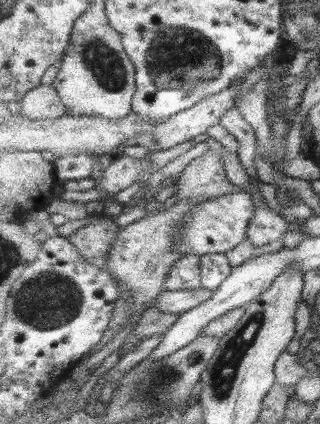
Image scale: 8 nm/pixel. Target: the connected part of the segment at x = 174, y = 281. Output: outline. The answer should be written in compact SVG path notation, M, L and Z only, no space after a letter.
M191 255L181 258L171 270L167 290L203 289L203 255Z

